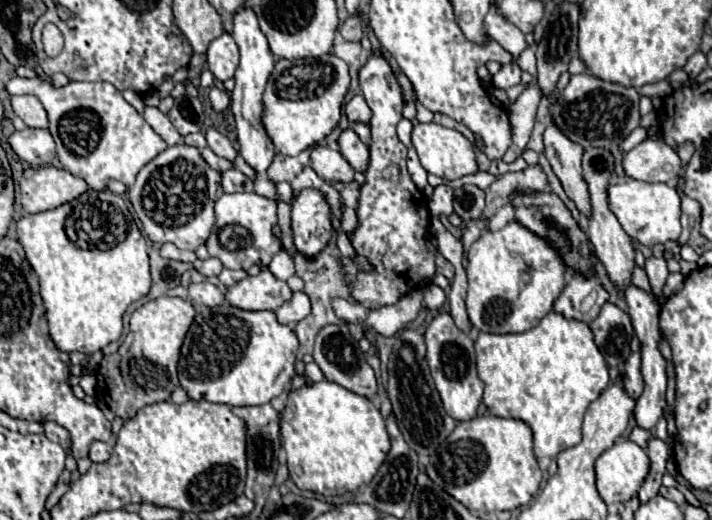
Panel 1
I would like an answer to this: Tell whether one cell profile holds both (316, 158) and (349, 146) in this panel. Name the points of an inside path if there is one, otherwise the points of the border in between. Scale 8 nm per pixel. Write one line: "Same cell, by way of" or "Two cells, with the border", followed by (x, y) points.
Two cells, with the border (338, 147), (339, 151), (342, 153), (342, 156), (346, 158), (346, 160), (349, 162), (349, 165), (352, 166), (352, 168), (355, 171)

